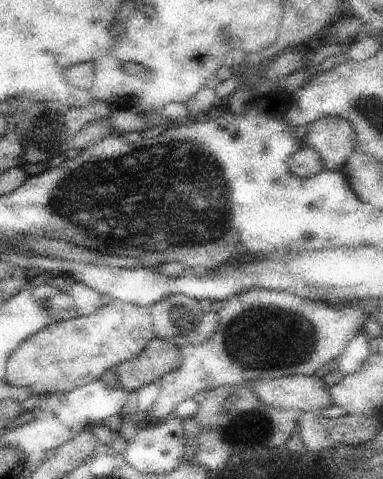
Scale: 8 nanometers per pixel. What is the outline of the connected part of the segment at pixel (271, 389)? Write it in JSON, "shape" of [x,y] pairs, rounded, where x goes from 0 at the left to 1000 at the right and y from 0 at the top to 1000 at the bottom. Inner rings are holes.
{"shape":[[[757,783],[663,795],[663,818],[681,837],[736,856],[836,860],[872,843],[859,806],[825,783]]]}

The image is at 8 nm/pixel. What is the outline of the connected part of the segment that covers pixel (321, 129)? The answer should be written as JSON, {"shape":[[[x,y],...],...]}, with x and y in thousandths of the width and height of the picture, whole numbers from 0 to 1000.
{"shape":[[[846,242],[802,265],[796,301],[830,317],[856,353],[888,357],[932,299],[919,255],[893,242]]]}

